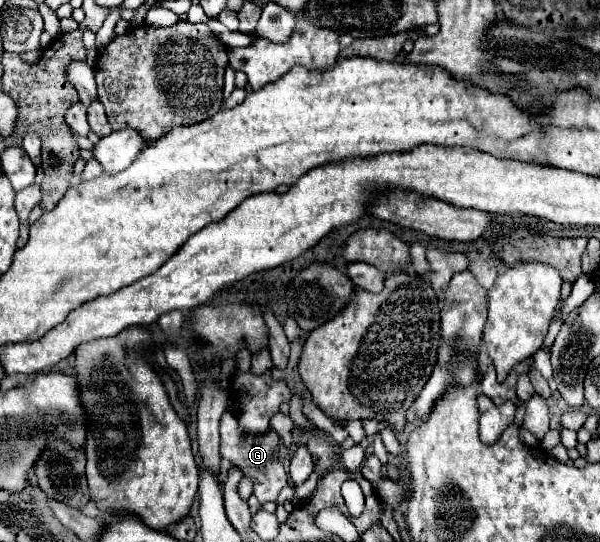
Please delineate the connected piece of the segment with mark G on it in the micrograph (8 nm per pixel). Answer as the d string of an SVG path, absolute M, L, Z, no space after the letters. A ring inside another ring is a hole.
M225 411L221 417L221 455L235 463L245 477L253 479L253 495L259 499L259 503L275 501L279 491L287 485L285 467L279 461L279 435L275 429L269 429L265 435L247 435L241 431L237 415Z

